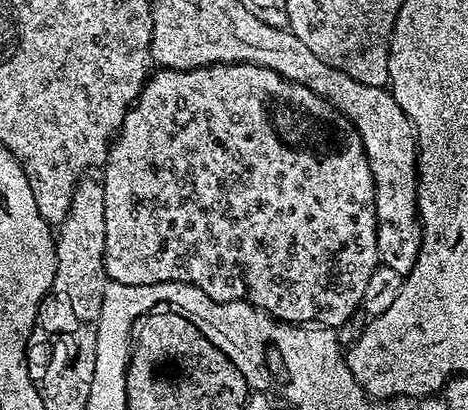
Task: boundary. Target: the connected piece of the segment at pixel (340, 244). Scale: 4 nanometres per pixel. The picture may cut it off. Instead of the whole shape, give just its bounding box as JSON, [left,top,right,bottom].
[101,63,380,328]

